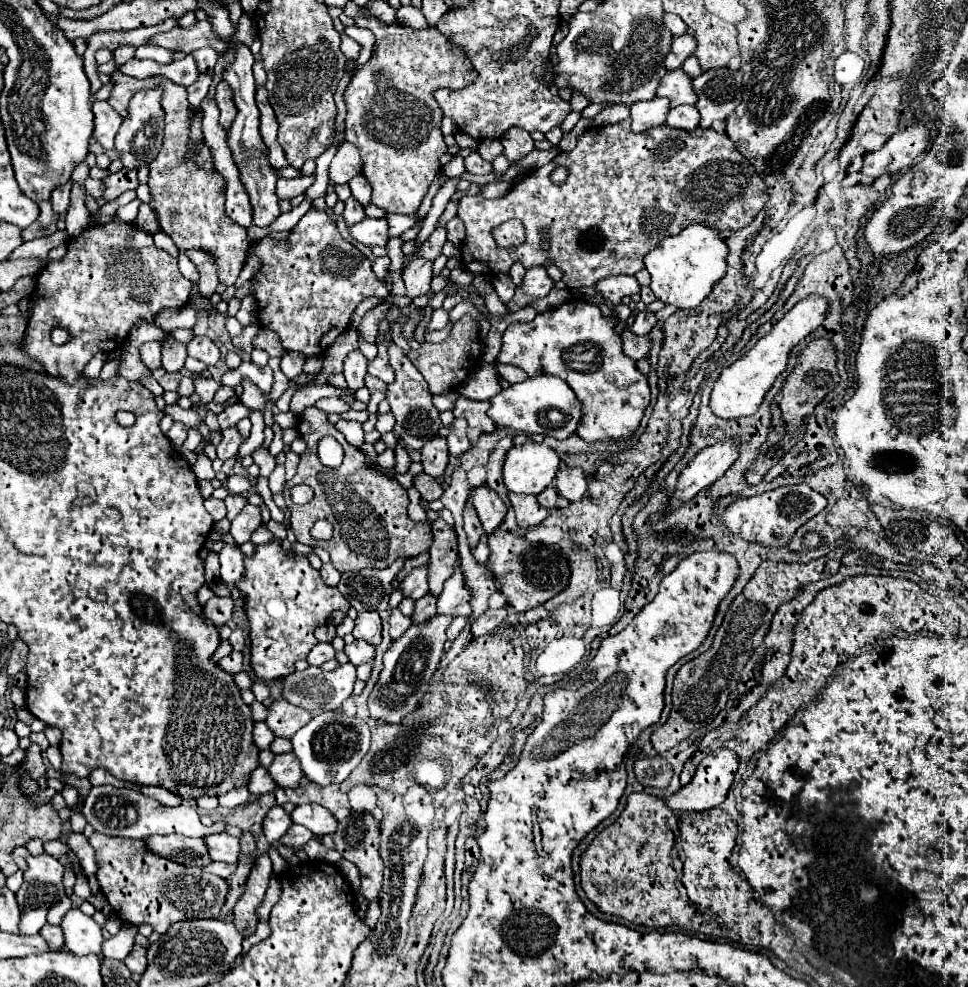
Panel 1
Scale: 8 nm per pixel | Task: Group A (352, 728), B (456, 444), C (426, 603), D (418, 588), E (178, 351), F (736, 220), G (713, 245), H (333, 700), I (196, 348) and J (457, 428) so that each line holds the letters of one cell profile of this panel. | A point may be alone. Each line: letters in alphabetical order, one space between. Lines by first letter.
A
B J
C
D
E
F
G
H
I

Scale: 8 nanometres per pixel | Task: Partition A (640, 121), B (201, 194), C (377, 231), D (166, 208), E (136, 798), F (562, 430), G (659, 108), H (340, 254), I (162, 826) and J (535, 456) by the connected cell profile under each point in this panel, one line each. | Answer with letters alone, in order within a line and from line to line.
A G
B D
C
E I
F
H
J

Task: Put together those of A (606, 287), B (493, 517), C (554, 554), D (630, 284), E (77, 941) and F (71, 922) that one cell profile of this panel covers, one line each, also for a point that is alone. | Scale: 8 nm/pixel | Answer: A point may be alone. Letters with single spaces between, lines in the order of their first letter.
A D
B
C
E F

